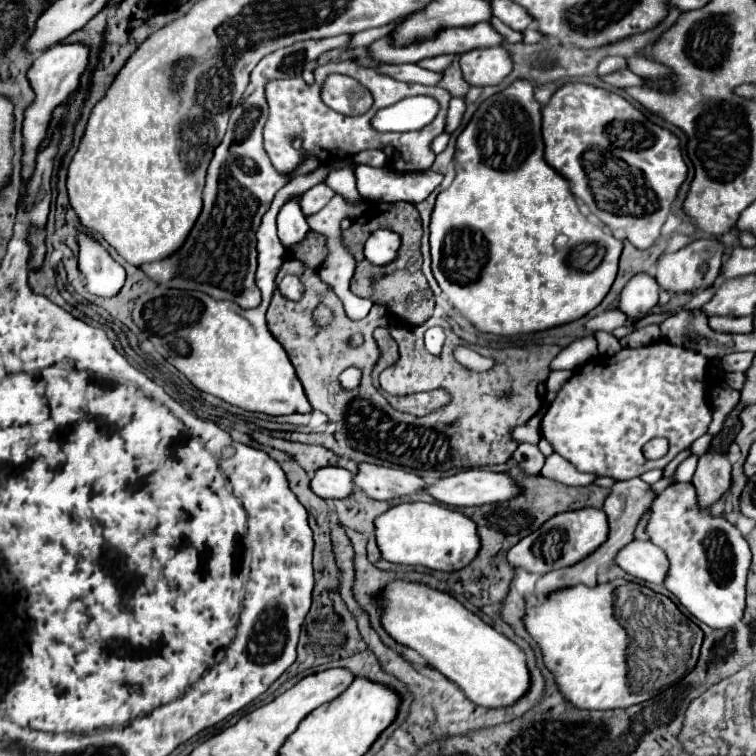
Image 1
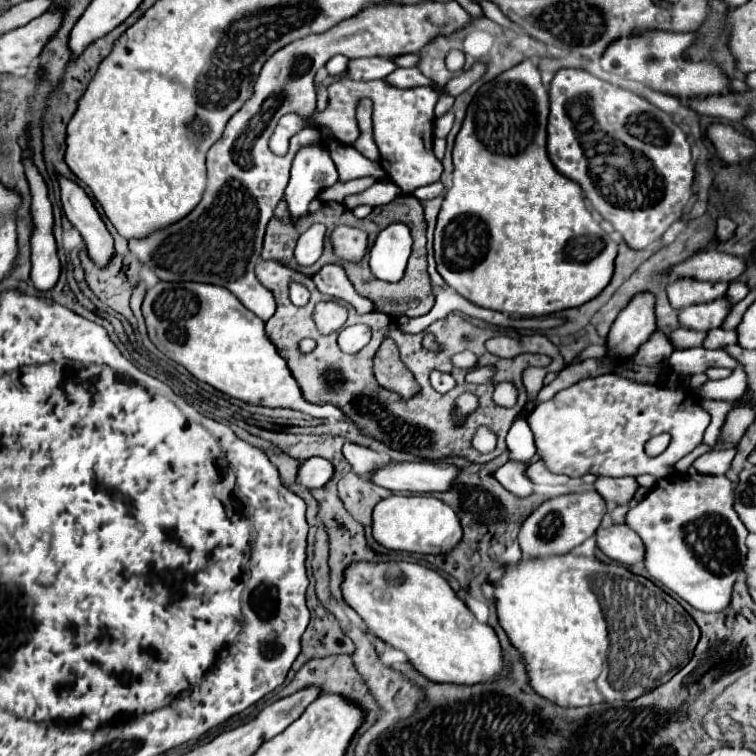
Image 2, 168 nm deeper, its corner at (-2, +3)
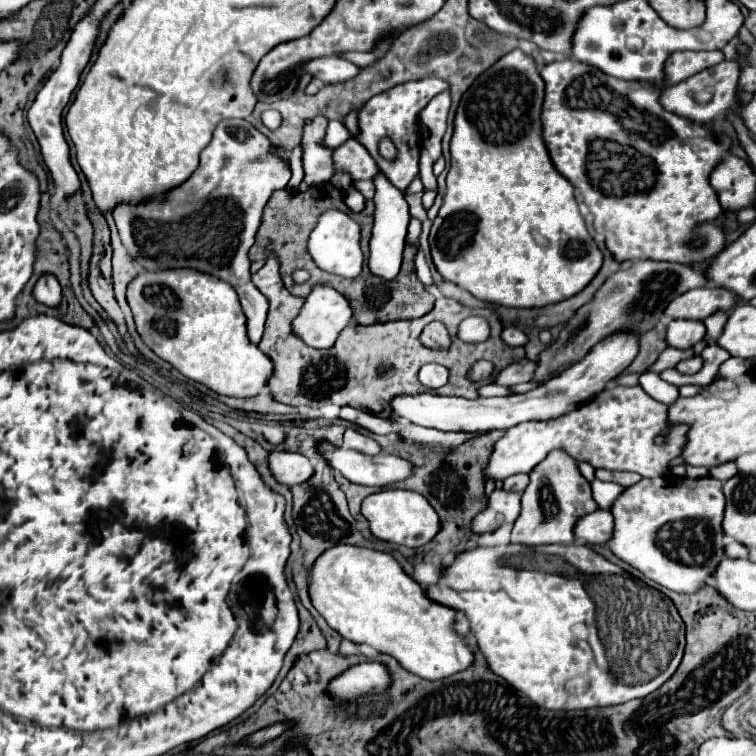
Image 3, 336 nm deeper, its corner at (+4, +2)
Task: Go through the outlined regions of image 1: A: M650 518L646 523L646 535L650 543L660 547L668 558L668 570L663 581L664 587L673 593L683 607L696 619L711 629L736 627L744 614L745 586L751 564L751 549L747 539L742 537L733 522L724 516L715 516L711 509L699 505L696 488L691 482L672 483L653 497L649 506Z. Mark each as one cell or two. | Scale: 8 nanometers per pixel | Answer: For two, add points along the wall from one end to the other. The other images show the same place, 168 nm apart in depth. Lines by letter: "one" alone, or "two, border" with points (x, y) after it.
A: one

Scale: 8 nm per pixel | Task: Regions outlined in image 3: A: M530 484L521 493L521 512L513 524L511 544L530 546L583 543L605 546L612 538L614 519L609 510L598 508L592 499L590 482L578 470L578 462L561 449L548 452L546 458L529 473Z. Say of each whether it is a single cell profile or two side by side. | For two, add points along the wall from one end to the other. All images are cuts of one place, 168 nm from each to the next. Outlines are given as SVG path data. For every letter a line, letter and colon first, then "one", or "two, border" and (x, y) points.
A: two, border (599, 508), (583, 514), (575, 522), (572, 530), (577, 541)

